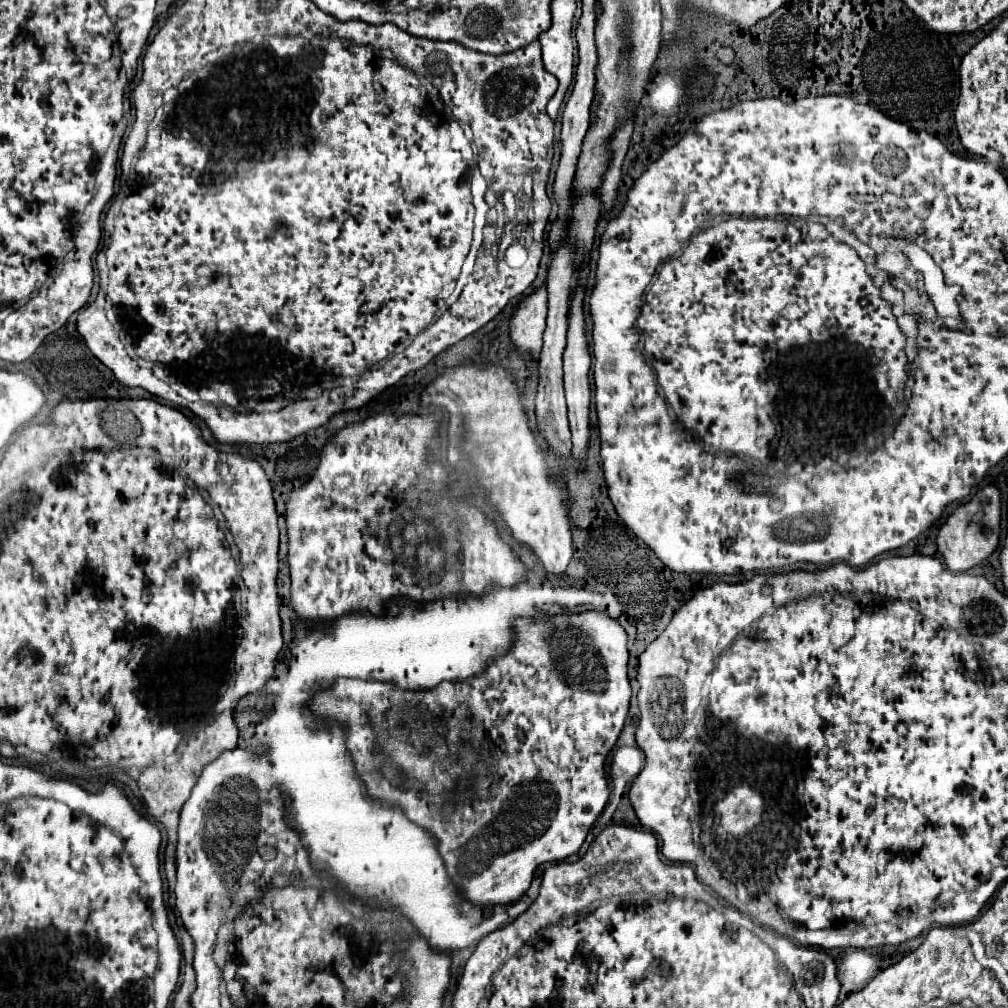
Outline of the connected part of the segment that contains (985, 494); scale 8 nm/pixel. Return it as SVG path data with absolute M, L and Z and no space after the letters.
M987 484L973 500L961 504L939 528L937 546L951 572L965 572L979 562L987 560L999 546L1001 536L1001 490L995 484Z

